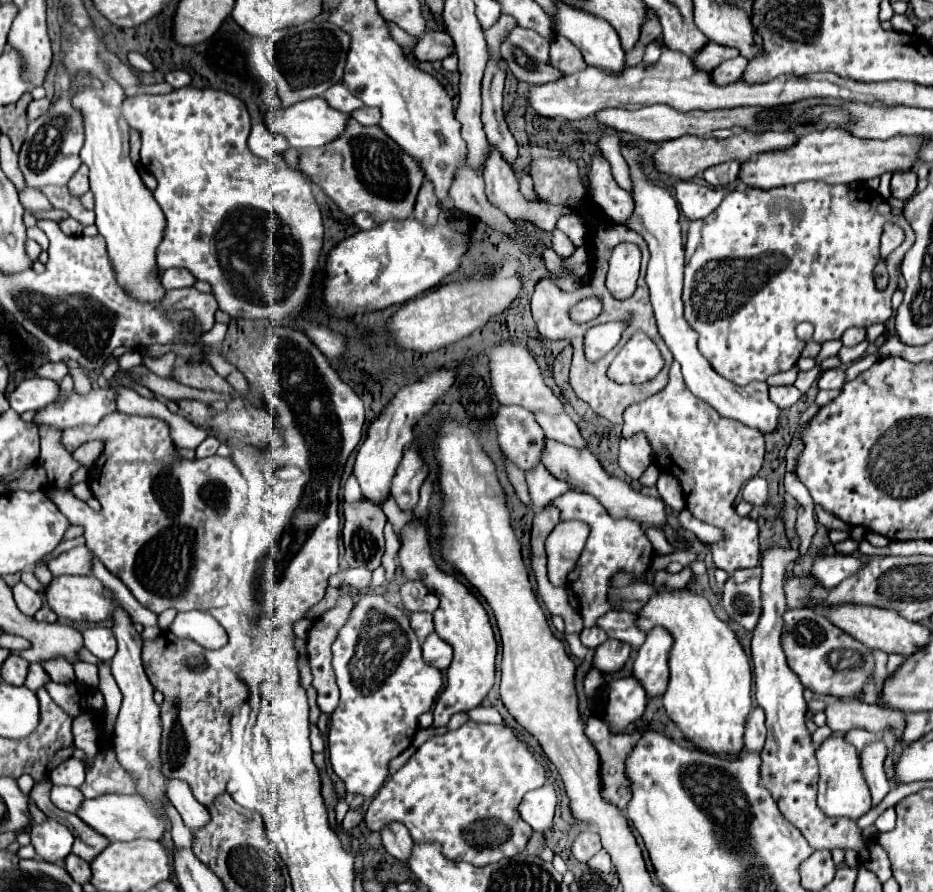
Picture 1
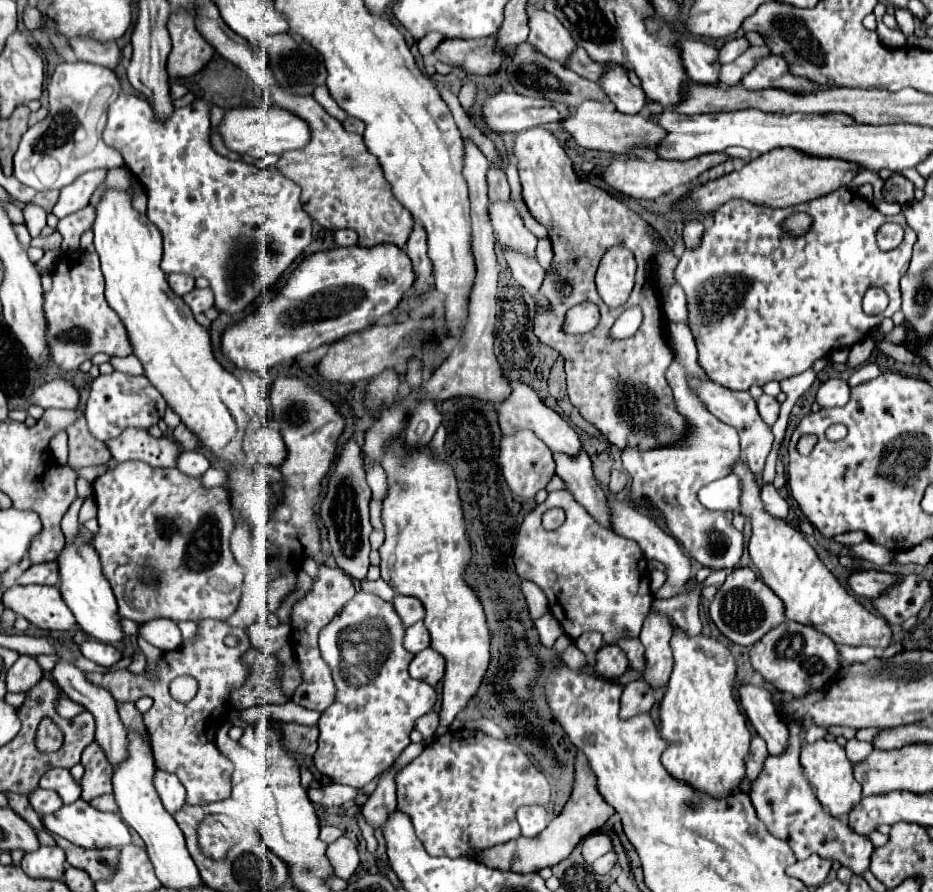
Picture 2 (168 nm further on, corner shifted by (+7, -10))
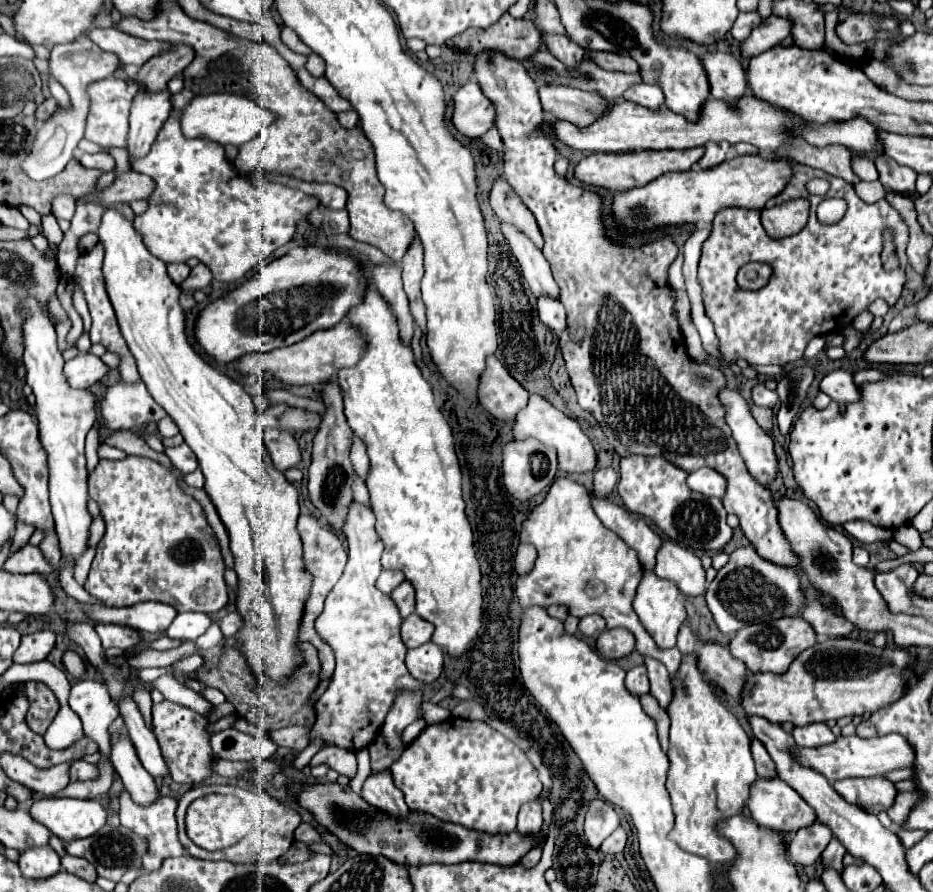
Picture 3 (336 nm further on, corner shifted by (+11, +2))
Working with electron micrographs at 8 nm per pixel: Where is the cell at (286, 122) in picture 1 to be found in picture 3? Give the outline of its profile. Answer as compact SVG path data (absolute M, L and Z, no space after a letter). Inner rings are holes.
M205 94L195 96L183 110L181 110L181 134L187 138L209 138L219 144L233 144L241 146L253 140L261 130L271 126L275 120L273 112L263 110L251 98L235 96L235 94Z

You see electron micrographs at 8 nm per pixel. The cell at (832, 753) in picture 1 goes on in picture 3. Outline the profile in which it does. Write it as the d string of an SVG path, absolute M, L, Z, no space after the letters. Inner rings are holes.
M827 724L797 726L793 730L793 736L795 736L795 742L799 746L807 746L807 748L815 748L815 746L821 746L821 744L835 742L835 736L833 736L833 732Z

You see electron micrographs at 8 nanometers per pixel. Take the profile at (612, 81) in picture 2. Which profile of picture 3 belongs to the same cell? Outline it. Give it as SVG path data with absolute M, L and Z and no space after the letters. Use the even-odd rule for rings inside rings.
M639 84L639 86L631 86L623 98L627 100L633 100L637 102L639 106L643 108L649 108L649 110L657 110L661 106L665 106L665 96L661 92L661 88L657 86L651 86L651 84Z

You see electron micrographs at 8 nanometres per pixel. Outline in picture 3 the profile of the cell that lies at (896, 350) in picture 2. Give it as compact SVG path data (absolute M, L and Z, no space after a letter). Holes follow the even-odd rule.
M863 310L863 312L859 312L859 314L853 318L851 324L853 324L857 330L867 330L871 322L873 322L873 314L871 314L869 310Z

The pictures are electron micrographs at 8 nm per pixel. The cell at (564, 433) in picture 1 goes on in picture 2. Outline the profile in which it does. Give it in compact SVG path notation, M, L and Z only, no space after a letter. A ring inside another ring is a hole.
M581 448L577 456L563 456L563 452L553 452L557 464L557 474L565 480L567 490L573 498L603 526L609 528L609 512L605 506L605 492L597 486L591 470L591 460Z

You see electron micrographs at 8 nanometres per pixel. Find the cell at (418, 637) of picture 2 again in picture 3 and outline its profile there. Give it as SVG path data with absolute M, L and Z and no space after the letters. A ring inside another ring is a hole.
M411 614L401 624L401 638L407 648L417 648L421 644L427 644L433 634L433 624L423 620L417 614Z

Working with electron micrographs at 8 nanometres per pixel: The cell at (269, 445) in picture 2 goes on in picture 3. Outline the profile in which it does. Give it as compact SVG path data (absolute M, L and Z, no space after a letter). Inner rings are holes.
M267 428L265 430L265 446L273 458L273 464L277 470L285 472L289 468L295 468L301 462L301 452L295 436L285 430Z

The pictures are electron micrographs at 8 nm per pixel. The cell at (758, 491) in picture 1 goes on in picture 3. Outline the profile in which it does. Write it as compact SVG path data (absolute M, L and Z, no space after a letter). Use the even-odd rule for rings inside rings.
M699 468L699 470L691 472L687 476L687 484L691 490L701 492L705 496L715 496L715 498L721 498L727 488L725 478L711 468Z

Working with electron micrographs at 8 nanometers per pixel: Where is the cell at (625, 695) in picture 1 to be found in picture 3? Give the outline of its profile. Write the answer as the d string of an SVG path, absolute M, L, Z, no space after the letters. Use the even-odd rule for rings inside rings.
M635 666L627 672L627 678L625 678L625 686L631 694L635 696L641 696L641 694L647 694L649 692L649 678L647 678L647 668L645 666Z

